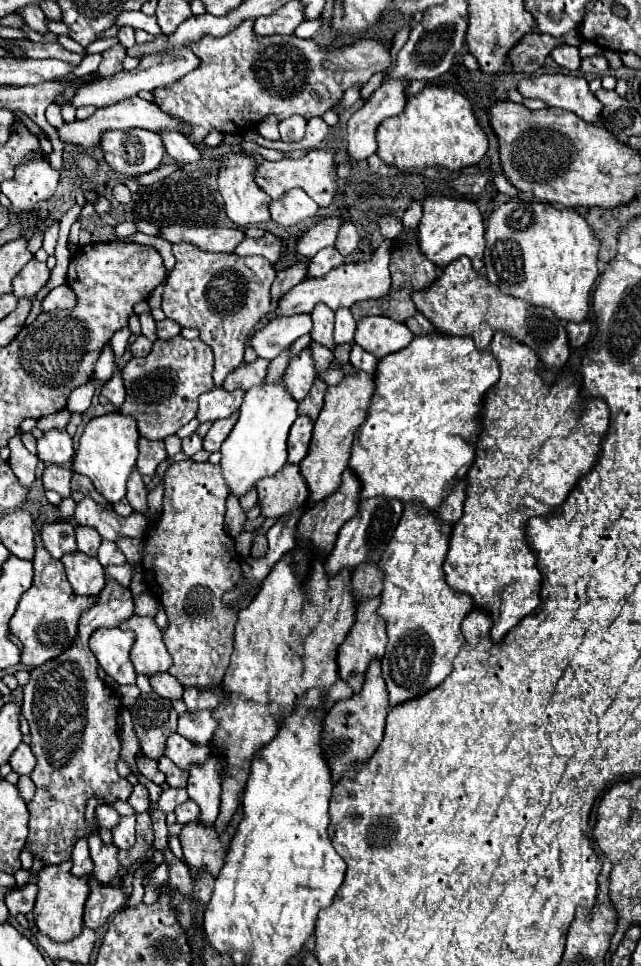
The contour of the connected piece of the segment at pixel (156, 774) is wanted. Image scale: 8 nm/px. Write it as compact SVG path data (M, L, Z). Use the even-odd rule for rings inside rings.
M139 756L139 758L137 758L137 770L139 770L147 780L151 780L151 782L155 782L155 784L163 784L163 782L165 782L163 772L159 772L157 762L151 760L151 758Z

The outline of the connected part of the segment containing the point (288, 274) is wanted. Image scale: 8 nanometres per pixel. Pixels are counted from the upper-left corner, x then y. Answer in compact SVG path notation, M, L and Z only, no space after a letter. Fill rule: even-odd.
M305 258L305 260L297 262L297 264L293 264L293 266L277 272L277 278L275 278L273 286L271 286L271 298L273 298L273 302L279 300L279 294L285 294L291 286L295 286L295 284L299 284L299 282L305 280L307 264L309 264L309 258Z

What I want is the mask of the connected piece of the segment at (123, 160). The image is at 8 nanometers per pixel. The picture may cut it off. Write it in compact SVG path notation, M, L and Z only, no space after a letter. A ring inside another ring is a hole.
M133 128L129 132L111 130L103 134L101 148L107 164L127 176L141 176L161 164L165 146L155 132Z

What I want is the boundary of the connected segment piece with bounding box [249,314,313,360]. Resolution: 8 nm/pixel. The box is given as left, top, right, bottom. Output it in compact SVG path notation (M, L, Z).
M297 314L291 318L273 318L263 328L255 330L249 338L257 356L273 360L281 350L291 346L299 336L311 330L313 322L309 314Z

